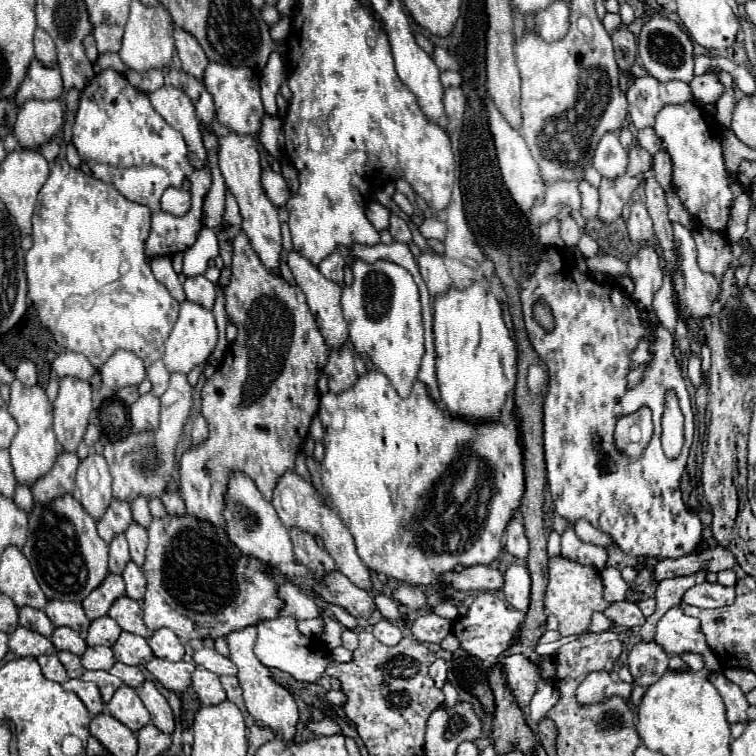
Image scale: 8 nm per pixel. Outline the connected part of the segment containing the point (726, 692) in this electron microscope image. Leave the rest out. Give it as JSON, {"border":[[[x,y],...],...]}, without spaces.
{"border":[[[709,672],[707,678],[711,680],[711,684],[717,688],[717,692],[721,694],[723,702],[725,702],[725,708],[727,708],[727,720],[733,724],[733,722],[747,722],[747,708],[749,708],[749,702],[745,700],[745,694],[743,690],[733,684],[731,680],[727,680],[723,674],[719,672]]]}

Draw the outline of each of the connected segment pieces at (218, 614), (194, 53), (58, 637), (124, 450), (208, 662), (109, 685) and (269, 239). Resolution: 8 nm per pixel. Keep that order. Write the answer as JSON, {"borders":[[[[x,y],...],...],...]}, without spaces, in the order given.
{"borders":[[[[193,516],[155,518],[149,526],[147,560],[143,564],[147,578],[147,594],[143,604],[143,620],[149,630],[171,628],[183,642],[199,638],[227,636],[233,630],[257,624],[261,618],[277,618],[283,602],[277,598],[277,582],[273,572],[259,560],[243,556],[225,536],[209,522]]],[[[175,28],[173,32],[173,38],[175,38],[175,48],[177,48],[177,54],[179,54],[179,60],[183,64],[183,70],[189,72],[191,76],[195,78],[203,78],[203,70],[207,66],[207,56],[203,52],[203,48],[199,46],[199,42],[189,34],[185,32],[183,28]]],[[[55,628],[53,636],[51,636],[51,642],[55,644],[57,650],[69,650],[77,656],[83,656],[83,652],[87,650],[87,644],[85,640],[73,630],[73,628]]],[[[173,372],[169,388],[161,396],[159,428],[155,432],[129,434],[119,442],[105,444],[103,456],[113,476],[113,498],[129,502],[137,496],[155,498],[167,490],[167,484],[171,480],[173,466],[175,466],[175,448],[177,448],[177,442],[181,440],[183,426],[191,414],[191,406],[193,406],[193,386],[189,386],[185,374]]],[[[199,648],[199,650],[195,650],[193,660],[195,660],[197,666],[201,666],[205,670],[211,670],[217,676],[225,676],[225,674],[235,676],[237,674],[237,666],[229,658],[223,658],[215,648]]],[[[87,670],[87,672],[81,676],[81,680],[93,680],[93,682],[99,686],[101,696],[103,696],[105,702],[109,702],[111,696],[113,696],[113,692],[123,684],[117,676],[105,672],[105,670]]],[[[229,134],[219,140],[219,168],[225,178],[227,188],[235,196],[241,212],[241,230],[247,234],[251,248],[259,254],[263,266],[279,276],[279,264],[281,264],[281,222],[277,218],[277,208],[269,202],[269,198],[263,192],[261,186],[261,164],[259,164],[259,152],[257,142],[253,136],[239,136]]]]}

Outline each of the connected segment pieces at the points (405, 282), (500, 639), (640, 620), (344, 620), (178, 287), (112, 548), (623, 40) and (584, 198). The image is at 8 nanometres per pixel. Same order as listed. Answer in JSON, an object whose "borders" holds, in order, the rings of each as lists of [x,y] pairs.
{"borders":[[[[355,260],[351,270],[353,284],[343,286],[341,296],[341,310],[349,324],[349,338],[357,354],[367,354],[375,368],[391,380],[399,396],[407,398],[425,354],[419,288],[409,270],[389,260],[377,260],[373,264]]],[[[481,592],[475,602],[469,606],[467,614],[457,618],[453,624],[453,634],[461,640],[461,648],[465,648],[469,654],[483,660],[485,666],[493,666],[497,658],[509,648],[513,642],[513,634],[521,628],[525,614],[511,608],[505,600],[501,600],[495,592]]],[[[623,600],[623,602],[615,602],[615,604],[609,606],[603,614],[605,614],[615,626],[635,628],[635,626],[643,626],[643,624],[645,624],[645,616],[641,614],[639,606],[627,602],[627,600]]],[[[329,604],[329,610],[335,614],[335,618],[345,626],[345,628],[349,628],[349,630],[353,630],[355,626],[357,626],[357,620],[347,612],[347,610],[343,610],[343,608],[339,608],[339,606],[335,606],[335,604]]],[[[157,256],[150,261],[152,272],[169,290],[169,294],[177,300],[177,302],[185,302],[185,292],[183,292],[183,284],[177,278],[177,272],[173,270],[172,260],[169,256]]],[[[119,534],[109,544],[109,570],[113,574],[121,574],[129,560],[131,560],[131,556],[129,556],[129,546],[125,540],[125,534]]],[[[617,28],[613,38],[613,46],[615,46],[615,58],[619,68],[627,74],[627,70],[631,68],[631,64],[635,62],[635,54],[637,54],[637,44],[633,34],[627,28]]],[[[585,180],[579,182],[579,194],[581,194],[581,214],[585,218],[597,218],[597,210],[599,210],[599,194],[597,188],[593,188],[591,184],[587,184]]]]}

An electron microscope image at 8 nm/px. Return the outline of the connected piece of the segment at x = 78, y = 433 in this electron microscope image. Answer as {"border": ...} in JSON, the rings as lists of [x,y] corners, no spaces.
{"border":[[[65,376],[59,380],[59,394],[53,402],[53,430],[63,450],[75,452],[85,436],[87,420],[93,410],[91,384]]]}

